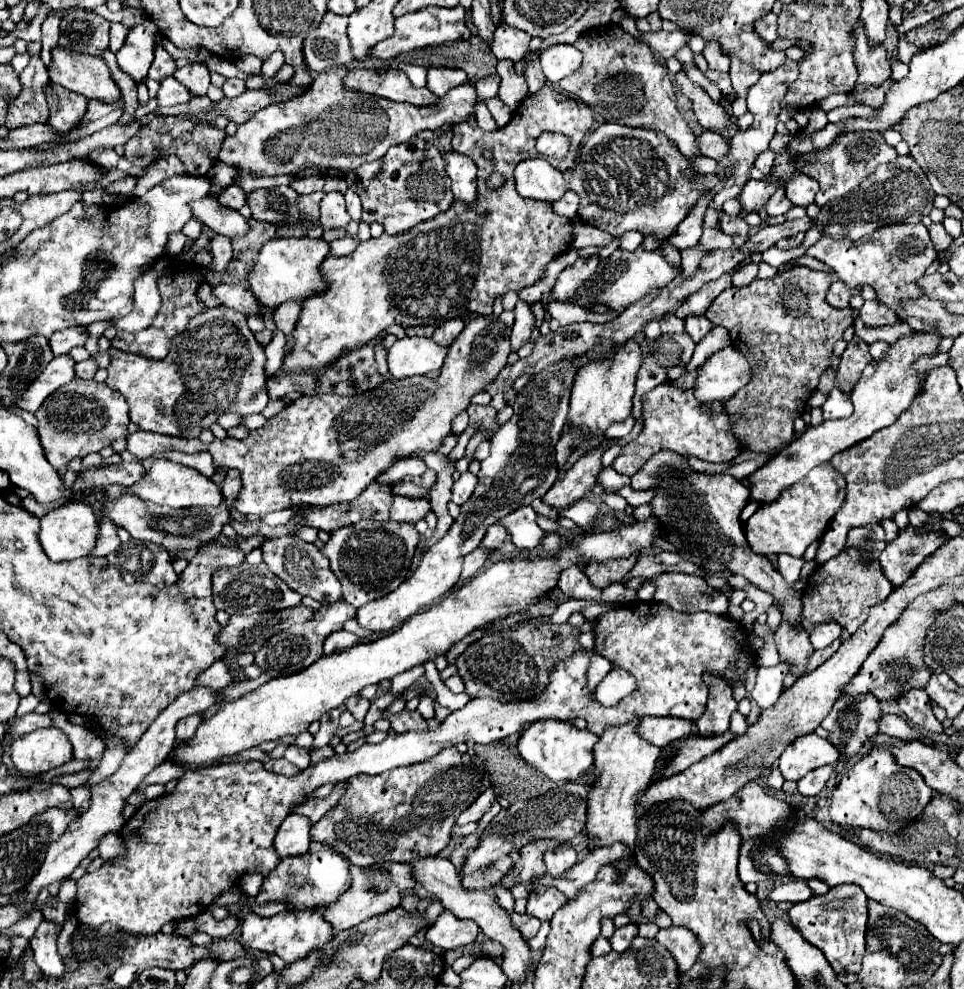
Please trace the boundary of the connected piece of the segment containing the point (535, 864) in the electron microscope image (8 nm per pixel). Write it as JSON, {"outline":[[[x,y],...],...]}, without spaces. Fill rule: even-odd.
{"outline":[[[539,840],[539,842],[529,842],[529,846],[523,846],[523,850],[519,852],[521,854],[521,872],[519,874],[507,874],[501,884],[505,888],[511,888],[513,884],[521,882],[521,884],[529,884],[535,876],[541,876],[545,872],[545,866],[543,866],[543,854],[557,846],[555,840]]]}

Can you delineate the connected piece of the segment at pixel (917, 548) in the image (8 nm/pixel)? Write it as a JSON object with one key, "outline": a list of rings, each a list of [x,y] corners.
{"outline":[[[909,524],[905,530],[899,530],[895,542],[891,542],[879,556],[883,574],[887,574],[889,582],[893,582],[895,588],[901,586],[913,574],[913,570],[945,542],[947,536],[941,532],[921,534]]]}

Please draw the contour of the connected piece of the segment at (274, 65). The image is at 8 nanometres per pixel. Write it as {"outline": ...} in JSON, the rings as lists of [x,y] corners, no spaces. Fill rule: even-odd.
{"outline":[[[273,52],[265,62],[263,62],[263,68],[261,68],[261,76],[271,76],[271,74],[277,74],[281,70],[281,66],[285,64],[285,56],[281,52]]]}

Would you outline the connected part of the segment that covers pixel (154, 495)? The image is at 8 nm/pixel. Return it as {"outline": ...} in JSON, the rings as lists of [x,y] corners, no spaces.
{"outline":[[[155,460],[153,468],[139,480],[135,486],[129,488],[137,498],[169,506],[169,508],[191,508],[191,506],[219,506],[221,504],[221,490],[211,480],[199,474],[193,468],[187,468],[183,464],[175,464],[169,460]]]}

